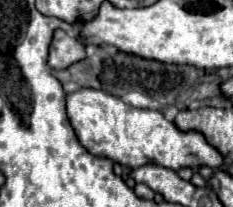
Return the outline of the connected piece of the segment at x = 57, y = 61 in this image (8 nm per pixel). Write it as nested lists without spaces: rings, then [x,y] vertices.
[[[64,30],[54,32],[50,44],[50,58],[48,58],[48,64],[52,68],[68,68],[84,58],[86,58],[86,48],[78,38],[66,34]]]

